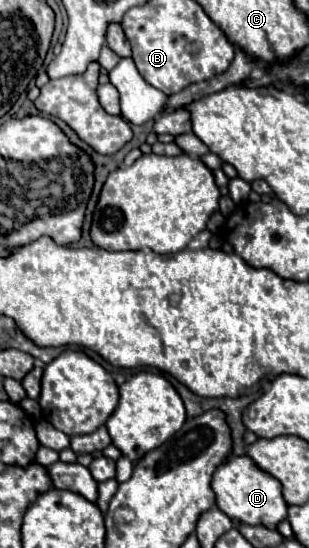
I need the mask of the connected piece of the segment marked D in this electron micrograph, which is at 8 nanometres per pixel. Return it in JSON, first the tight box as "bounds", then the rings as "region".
{"bounds":[213,454,287,528],"region":[[[231,454],[213,474],[213,492],[217,494],[217,506],[231,520],[243,524],[263,524],[267,528],[275,528],[281,520],[287,518],[287,504],[281,496],[281,482],[261,470],[247,454],[235,456]]]}

